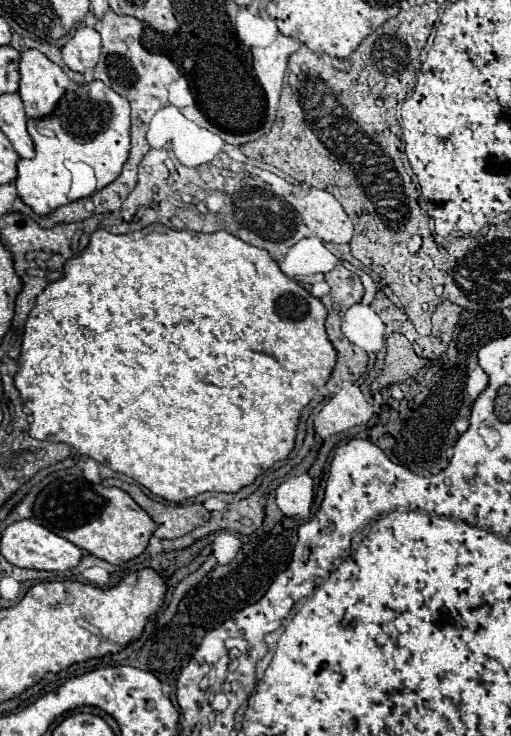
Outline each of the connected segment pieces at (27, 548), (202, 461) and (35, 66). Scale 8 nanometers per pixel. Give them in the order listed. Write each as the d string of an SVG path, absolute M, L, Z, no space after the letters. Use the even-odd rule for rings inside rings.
M21 520L13 522L3 530L1 536L1 554L15 566L19 568L35 568L35 570L71 570L79 564L83 558L83 550L69 540L53 534L51 530L31 522L31 520Z
M153 224L145 230L129 234L97 230L93 232L85 252L65 262L63 278L49 284L37 296L35 306L25 322L15 386L33 418L29 434L37 440L69 444L79 454L133 478L169 502L183 502L201 492L239 492L241 488L253 484L263 470L291 454L301 410L309 404L315 390L325 386L333 372L337 352L327 338L325 318L327 310L323 302L311 296L311 292L307 292L295 280L285 276L267 250L245 244L229 232L165 232L163 224Z
M39 50L21 54L21 88L19 96L29 118L45 118L55 108L69 88L65 72Z

